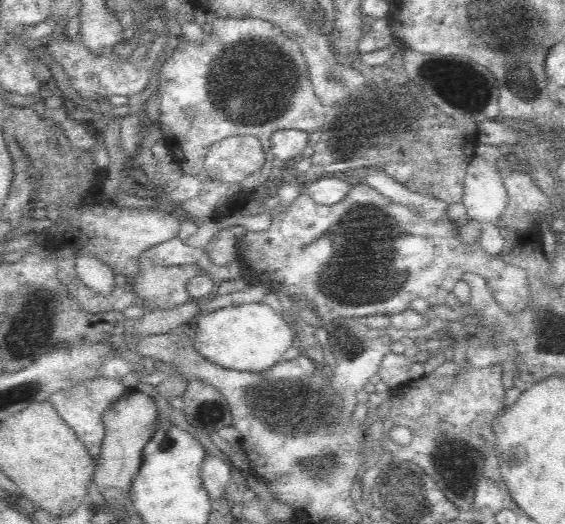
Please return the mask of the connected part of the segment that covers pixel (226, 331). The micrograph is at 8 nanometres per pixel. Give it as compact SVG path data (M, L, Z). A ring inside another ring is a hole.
M261 302L242 303L200 314L191 326L191 336L197 352L210 363L224 369L265 372L282 360L283 353L294 344L294 333L273 308Z

